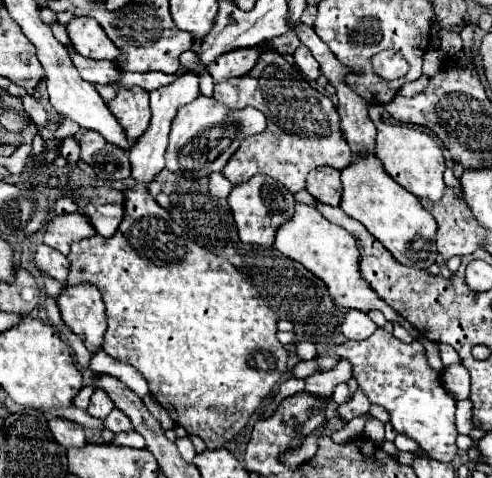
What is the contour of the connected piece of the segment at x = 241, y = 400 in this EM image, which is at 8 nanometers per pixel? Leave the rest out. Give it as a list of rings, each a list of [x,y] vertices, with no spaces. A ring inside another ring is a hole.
[[[187,71],[175,83],[151,91],[149,97],[149,129],[129,149],[135,185],[125,191],[125,217],[113,237],[103,239],[93,235],[71,245],[71,253],[67,255],[71,263],[67,283],[79,285],[89,281],[101,291],[109,323],[105,353],[139,369],[149,383],[151,395],[167,409],[169,417],[189,435],[201,437],[207,449],[217,449],[247,425],[249,417],[261,407],[281,377],[287,375],[287,351],[275,337],[277,317],[255,287],[227,259],[191,241],[147,189],[153,177],[165,167],[167,135],[177,109],[199,97],[199,77]]]

